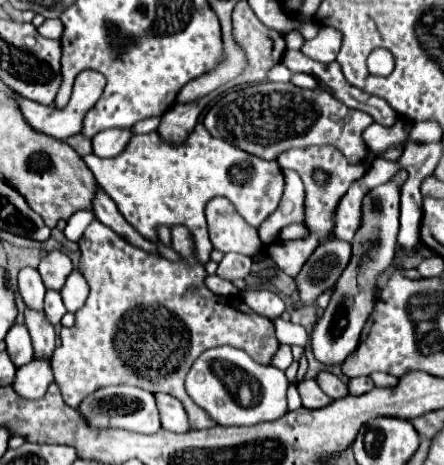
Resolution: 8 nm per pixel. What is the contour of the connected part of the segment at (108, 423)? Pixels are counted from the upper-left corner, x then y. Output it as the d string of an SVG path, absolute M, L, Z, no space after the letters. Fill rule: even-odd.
M110 385L98 389L98 393L90 393L78 405L80 415L88 421L94 429L128 429L132 433L156 433L160 429L160 417L156 409L154 395L150 391L130 387L130 385Z

